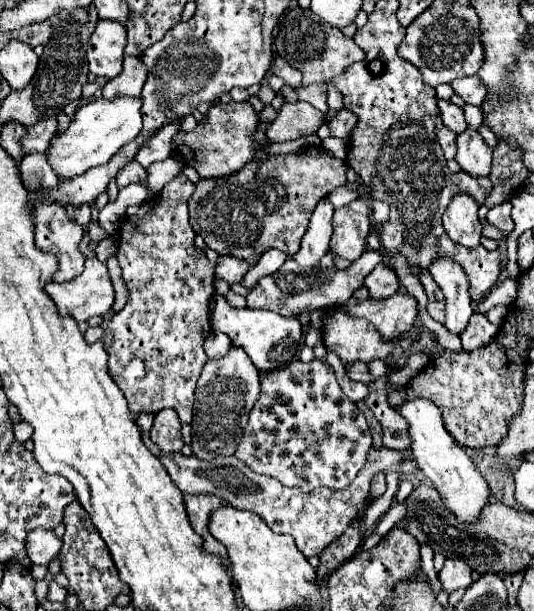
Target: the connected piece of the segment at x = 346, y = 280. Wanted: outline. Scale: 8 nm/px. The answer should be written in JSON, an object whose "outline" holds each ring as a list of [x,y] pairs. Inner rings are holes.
{"outline":[[[366,250],[356,262],[352,262],[348,268],[320,268],[320,270],[306,270],[300,264],[296,264],[292,258],[288,258],[282,268],[270,276],[264,276],[258,280],[256,288],[246,296],[246,308],[260,308],[260,310],[272,310],[276,314],[288,316],[300,316],[302,312],[314,312],[324,306],[342,306],[346,300],[352,298],[352,294],[364,284],[364,278],[372,272],[374,266],[382,262],[382,254],[376,250]]]}

